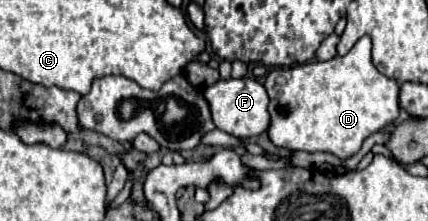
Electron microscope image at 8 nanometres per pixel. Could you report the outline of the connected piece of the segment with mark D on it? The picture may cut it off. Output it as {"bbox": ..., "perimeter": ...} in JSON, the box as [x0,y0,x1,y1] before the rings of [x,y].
{"bbox":[264,36,400,160],"perimeter":[[[362,36],[346,56],[276,68],[268,74],[264,88],[270,96],[272,116],[268,136],[278,148],[330,152],[340,160],[354,156],[370,134],[390,126],[400,112],[400,84],[374,68],[368,36]]]}

